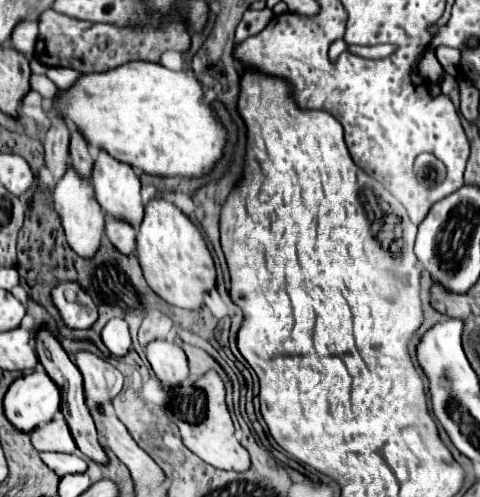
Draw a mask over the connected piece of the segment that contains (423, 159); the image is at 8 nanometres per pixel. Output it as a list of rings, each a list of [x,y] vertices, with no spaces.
[[[420,153],[414,161],[414,173],[416,173],[416,181],[420,185],[426,185],[426,187],[434,187],[438,185],[440,181],[444,181],[444,163],[440,159],[436,159],[434,155],[430,153]]]

